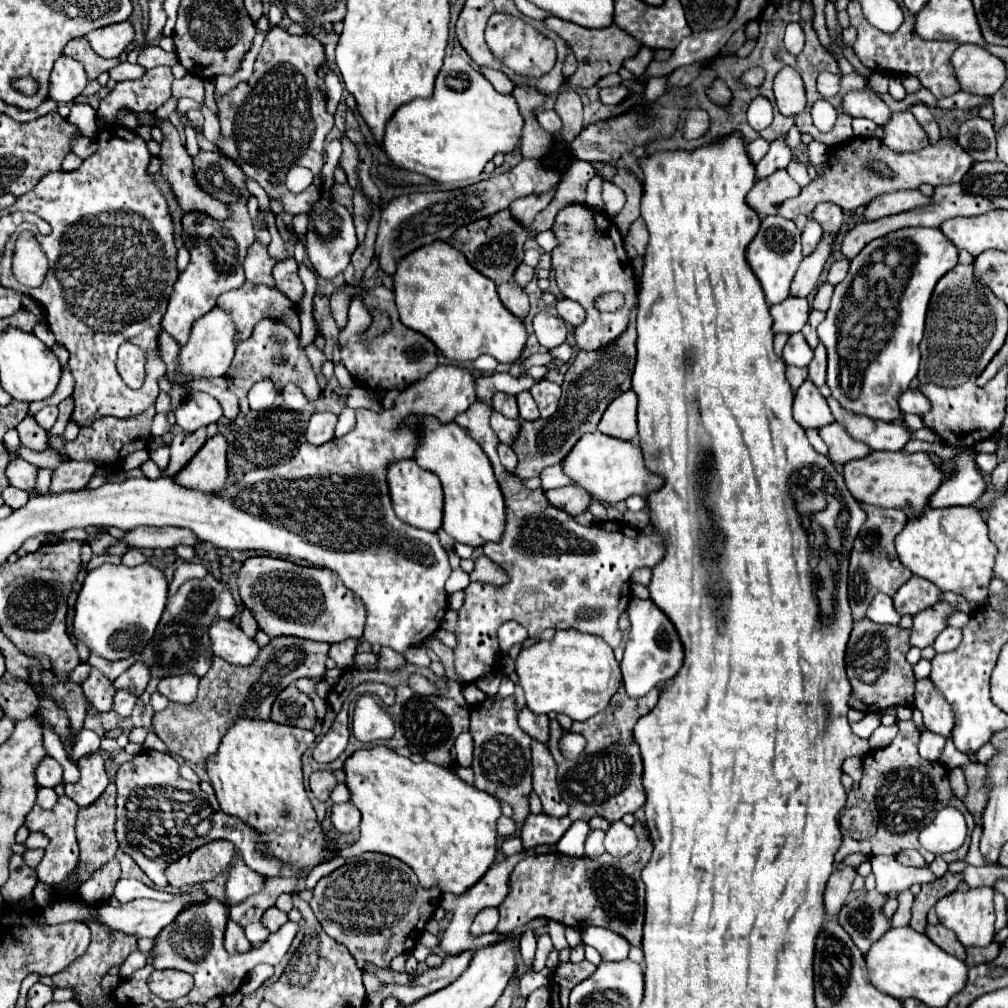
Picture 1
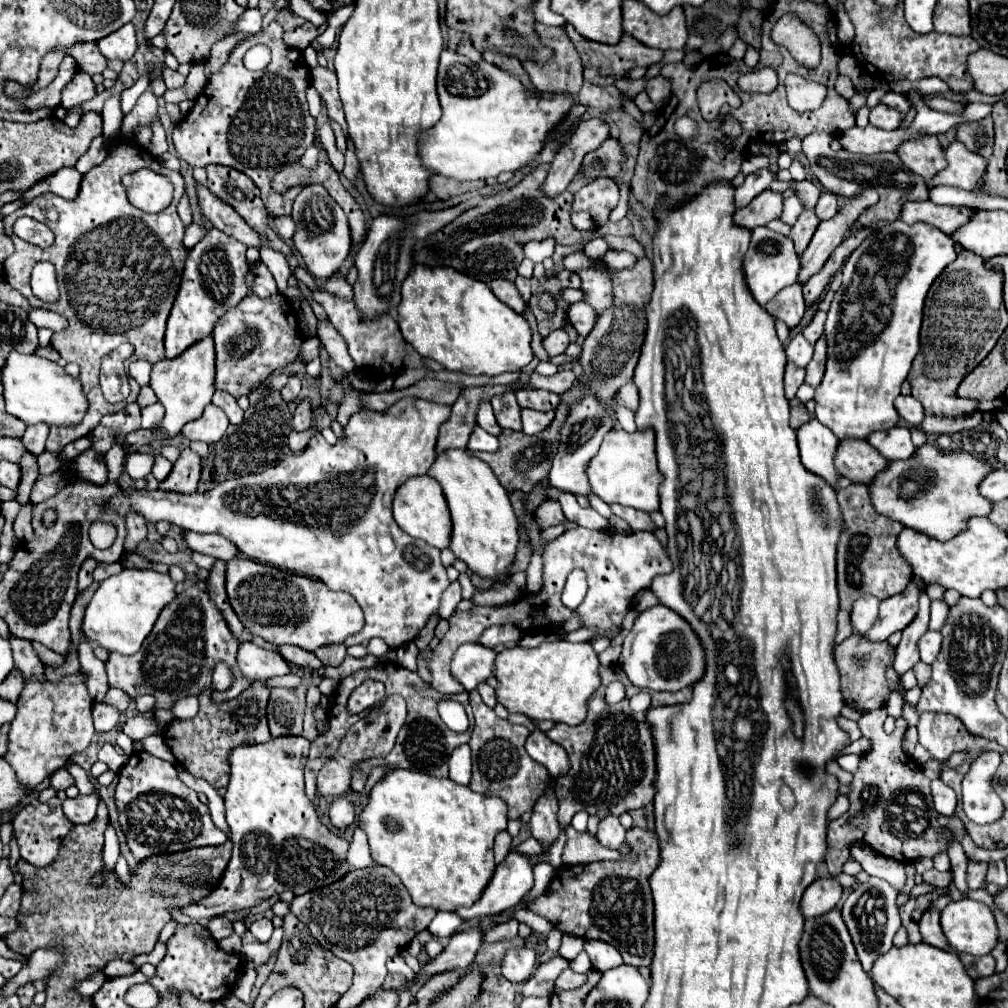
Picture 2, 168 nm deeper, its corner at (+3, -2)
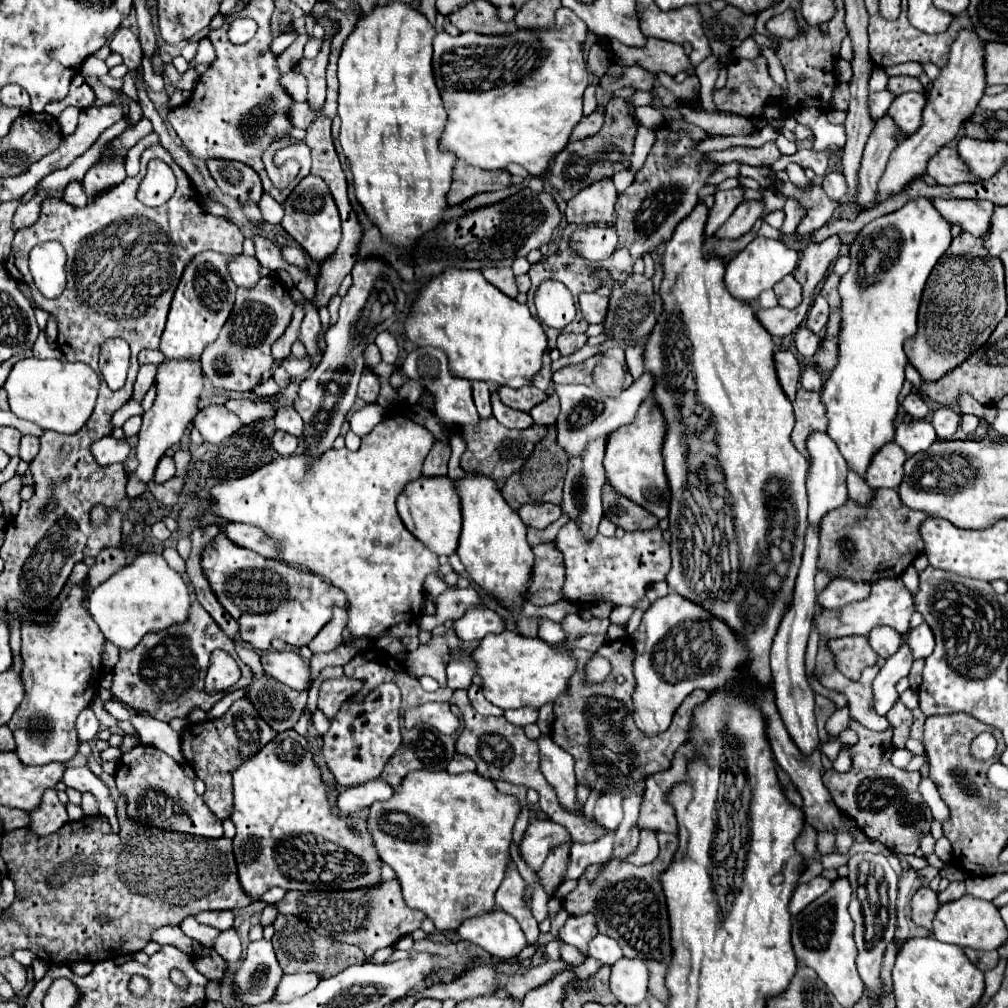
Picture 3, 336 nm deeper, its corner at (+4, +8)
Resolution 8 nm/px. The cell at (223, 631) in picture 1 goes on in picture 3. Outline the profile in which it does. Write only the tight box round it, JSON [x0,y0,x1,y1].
[262,650,310,690]

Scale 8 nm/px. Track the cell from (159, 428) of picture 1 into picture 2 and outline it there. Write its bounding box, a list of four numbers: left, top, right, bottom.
[141,402,165,428]

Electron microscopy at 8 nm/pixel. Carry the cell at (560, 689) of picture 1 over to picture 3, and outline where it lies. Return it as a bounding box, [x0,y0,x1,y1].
[474,630,576,708]

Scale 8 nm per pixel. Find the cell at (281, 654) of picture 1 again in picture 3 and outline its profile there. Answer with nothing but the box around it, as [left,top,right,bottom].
[182,698,278,818]

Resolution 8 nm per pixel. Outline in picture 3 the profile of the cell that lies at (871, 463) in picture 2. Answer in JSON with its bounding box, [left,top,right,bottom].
[864,442,908,488]

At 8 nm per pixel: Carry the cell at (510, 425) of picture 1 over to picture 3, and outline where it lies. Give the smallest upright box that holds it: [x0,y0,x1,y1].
[472,380,492,418]

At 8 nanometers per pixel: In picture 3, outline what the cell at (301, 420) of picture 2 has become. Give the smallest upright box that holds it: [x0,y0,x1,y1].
[274,406,304,436]

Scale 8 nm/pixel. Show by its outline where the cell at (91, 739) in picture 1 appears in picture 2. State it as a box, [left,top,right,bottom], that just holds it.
[98,743,128,773]

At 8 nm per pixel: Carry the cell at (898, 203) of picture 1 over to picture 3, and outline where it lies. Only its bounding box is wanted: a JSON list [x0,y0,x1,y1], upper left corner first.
[932,198,992,236]

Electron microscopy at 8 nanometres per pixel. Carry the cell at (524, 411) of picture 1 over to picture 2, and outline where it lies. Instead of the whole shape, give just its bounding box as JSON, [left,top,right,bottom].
[521,410,555,434]

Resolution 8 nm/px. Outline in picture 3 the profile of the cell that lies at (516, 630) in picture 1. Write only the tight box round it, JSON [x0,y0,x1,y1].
[456,606,506,642]

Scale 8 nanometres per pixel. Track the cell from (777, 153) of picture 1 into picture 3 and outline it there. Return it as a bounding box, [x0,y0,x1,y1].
[710,186,746,234]

